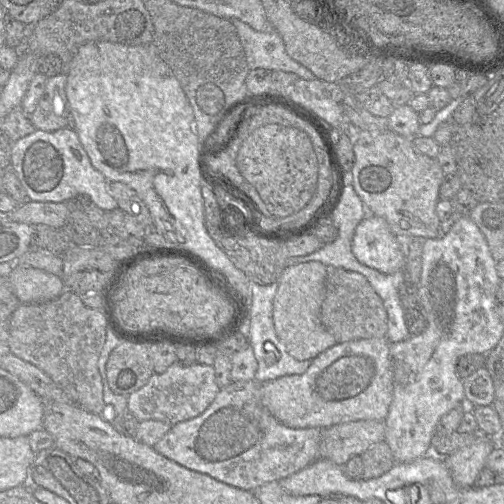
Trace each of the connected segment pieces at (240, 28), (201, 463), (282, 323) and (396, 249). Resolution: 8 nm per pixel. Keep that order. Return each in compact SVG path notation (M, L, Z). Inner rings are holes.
M236 18L228 20L237 31L249 70L284 71L294 73L301 79L316 79L309 69L287 54L283 39L275 29L259 32Z
M232 381L220 389L202 414L173 425L153 447L161 455L185 468L235 488L254 491L265 483L279 481L321 459L321 433L322 429L319 428L290 428L279 422L262 404L262 383L259 381Z
M306 262L286 267L278 281L278 290L273 301L273 325L278 339L296 360L313 360L337 344L320 318L327 273L328 267L323 263Z
M368 214L358 224L352 241L352 252L359 262L382 273L405 270L405 243L391 231L382 217Z

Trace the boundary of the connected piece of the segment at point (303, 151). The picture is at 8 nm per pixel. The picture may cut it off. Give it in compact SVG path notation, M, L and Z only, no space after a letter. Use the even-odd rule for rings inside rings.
M268 124L255 129L237 154L242 176L258 191L267 209L275 216L288 217L303 209L314 196L319 162L309 136L292 127Z

